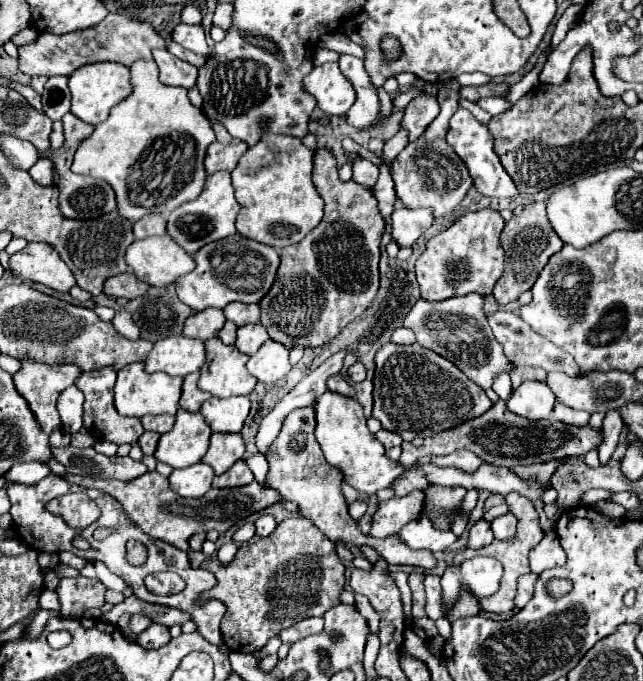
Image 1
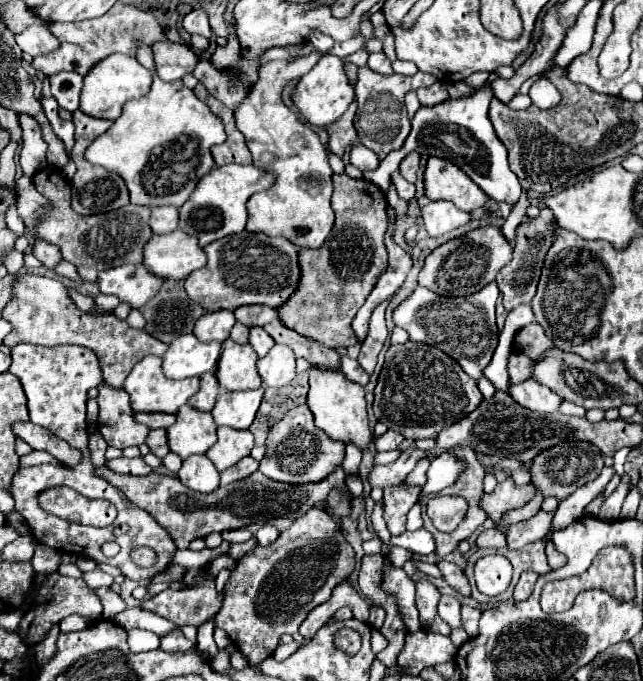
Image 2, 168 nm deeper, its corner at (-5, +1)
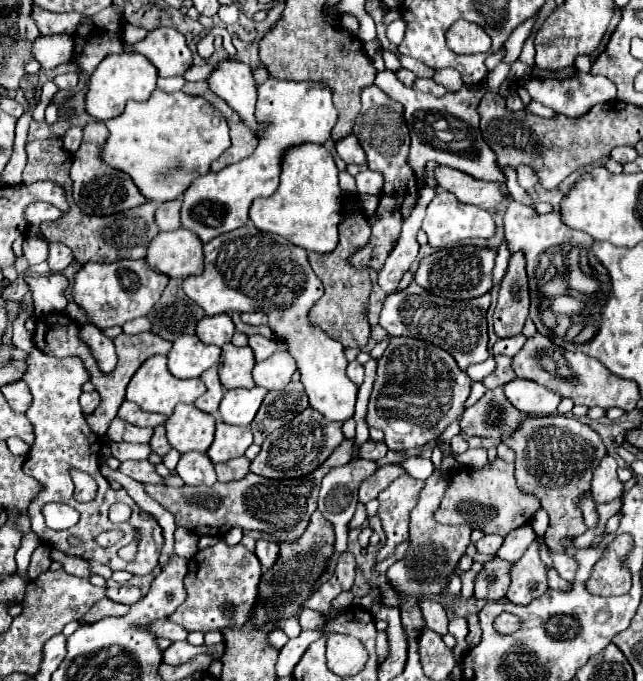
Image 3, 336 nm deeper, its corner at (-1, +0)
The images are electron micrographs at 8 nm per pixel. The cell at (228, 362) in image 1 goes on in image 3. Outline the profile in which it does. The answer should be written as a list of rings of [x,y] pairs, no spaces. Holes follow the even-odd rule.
[[[227,343],[221,349],[223,349],[221,353],[223,365],[219,369],[221,385],[225,389],[235,389],[235,387],[251,389],[255,385],[251,377],[251,369],[255,365],[251,347],[235,347],[233,343]]]

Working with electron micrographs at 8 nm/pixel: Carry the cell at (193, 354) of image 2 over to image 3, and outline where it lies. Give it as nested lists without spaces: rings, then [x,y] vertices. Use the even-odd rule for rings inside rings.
[[[183,335],[173,343],[169,357],[169,371],[177,379],[201,377],[203,371],[219,363],[221,349],[205,345],[197,335]]]

